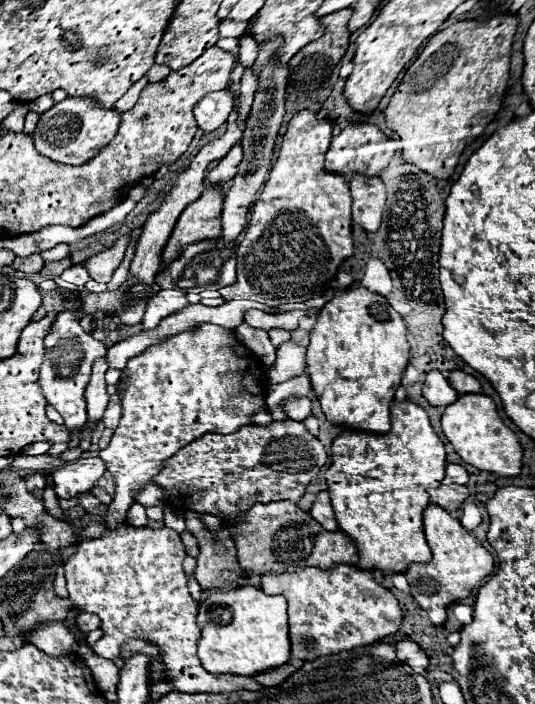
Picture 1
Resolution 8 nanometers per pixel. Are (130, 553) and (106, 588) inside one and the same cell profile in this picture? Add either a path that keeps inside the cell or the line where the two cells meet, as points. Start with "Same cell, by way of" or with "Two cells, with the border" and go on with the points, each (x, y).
Same cell, by way of (117, 571)

